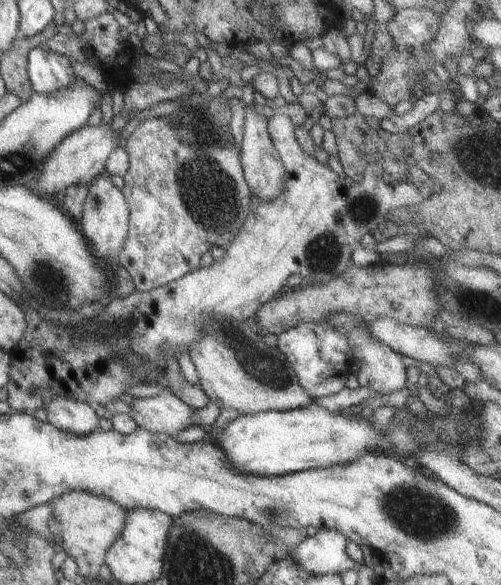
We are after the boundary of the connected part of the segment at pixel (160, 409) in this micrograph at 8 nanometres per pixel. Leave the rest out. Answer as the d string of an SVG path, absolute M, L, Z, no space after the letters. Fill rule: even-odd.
M166 387L160 395L138 398L130 405L132 419L142 429L176 437L188 427L200 427L202 423L194 421L195 409L189 407Z

